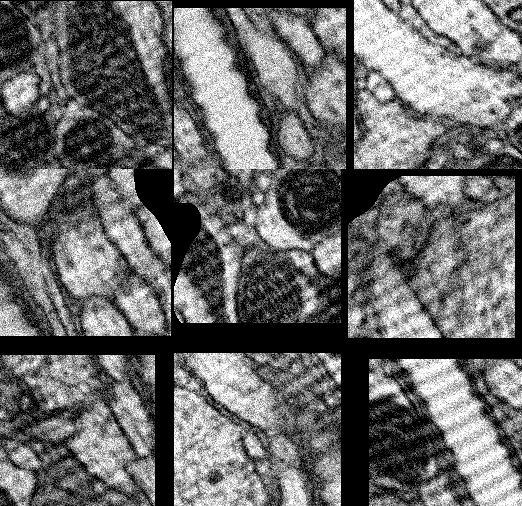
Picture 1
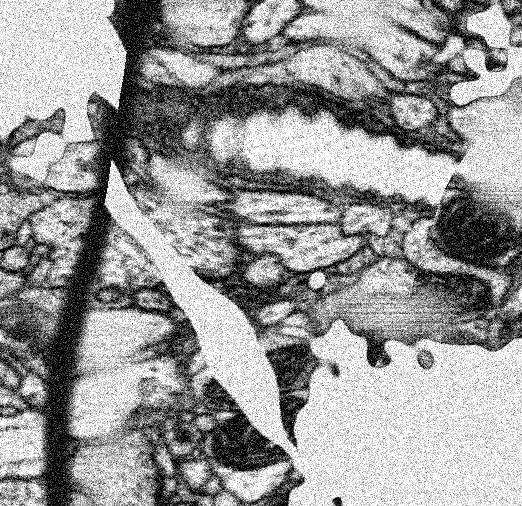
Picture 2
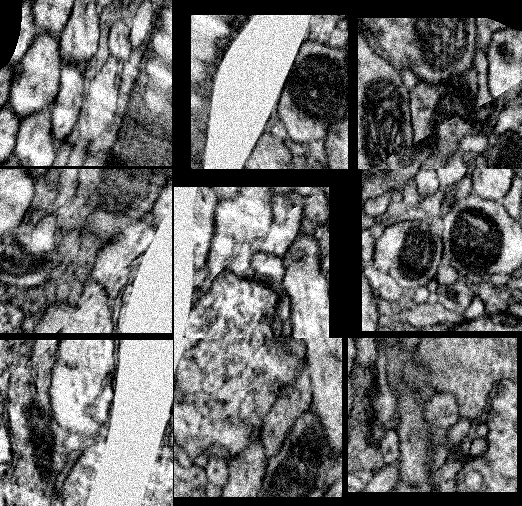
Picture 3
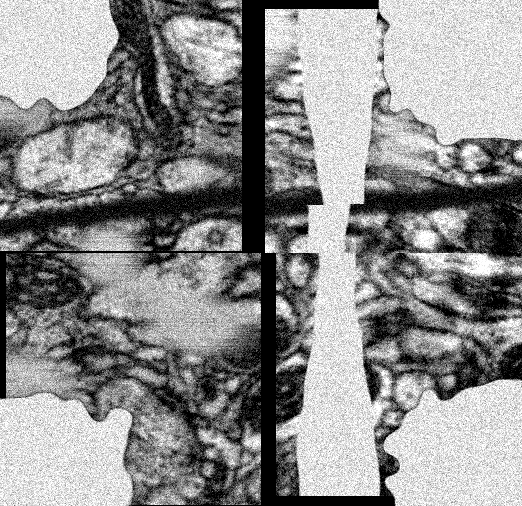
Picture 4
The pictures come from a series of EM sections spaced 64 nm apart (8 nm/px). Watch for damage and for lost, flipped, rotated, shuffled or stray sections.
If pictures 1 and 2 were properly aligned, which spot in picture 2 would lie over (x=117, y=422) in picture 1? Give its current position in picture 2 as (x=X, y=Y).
(x=281, y=226)

